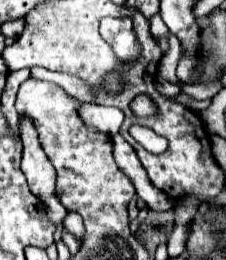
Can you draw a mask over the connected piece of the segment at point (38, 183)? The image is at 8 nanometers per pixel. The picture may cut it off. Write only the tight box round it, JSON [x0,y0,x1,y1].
[20,117,56,199]

